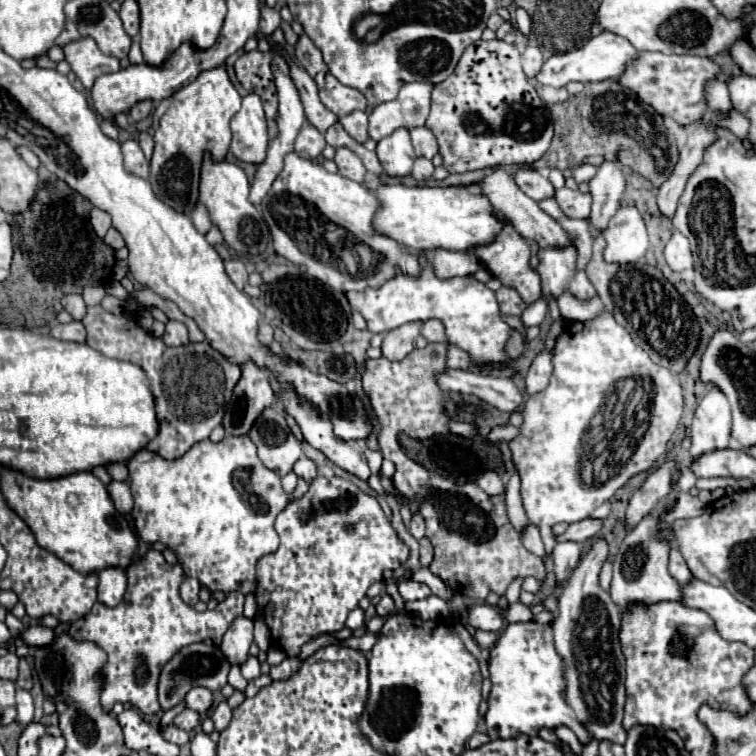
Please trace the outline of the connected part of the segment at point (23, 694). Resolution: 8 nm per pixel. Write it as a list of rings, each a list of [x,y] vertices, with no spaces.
[[[17,688],[15,698],[17,698],[17,722],[23,726],[31,724],[33,722],[33,698],[31,698],[31,694],[23,688]]]

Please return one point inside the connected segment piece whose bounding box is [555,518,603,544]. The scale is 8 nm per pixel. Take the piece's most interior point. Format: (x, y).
(582, 531)

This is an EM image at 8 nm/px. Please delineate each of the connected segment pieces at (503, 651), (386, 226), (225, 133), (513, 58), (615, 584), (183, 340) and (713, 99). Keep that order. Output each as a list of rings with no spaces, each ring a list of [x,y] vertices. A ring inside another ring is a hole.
[[[533,620],[509,624],[491,650],[489,672],[492,688],[485,724],[493,740],[519,738],[521,734],[537,736],[541,728],[555,730],[559,726],[571,728],[581,744],[593,740],[565,702],[565,662],[555,652],[549,624],[537,624]]]
[[[379,186],[375,188],[377,198],[381,198],[381,210],[377,212],[377,230],[381,234],[389,234],[397,242],[417,250],[417,252],[431,252],[431,250],[469,250],[475,246],[491,244],[497,234],[503,230],[507,220],[497,214],[485,194],[471,194],[463,186]]]
[[[225,68],[205,70],[195,82],[181,88],[177,94],[159,102],[153,112],[155,148],[151,156],[149,184],[155,196],[169,208],[191,214],[199,202],[199,174],[205,152],[213,162],[221,162],[227,156],[231,144],[229,120],[241,108],[241,96],[229,82]]]
[[[477,40],[465,48],[455,72],[435,86],[431,114],[425,126],[435,134],[439,154],[443,156],[449,174],[493,168],[501,166],[503,162],[531,164],[547,152],[553,138],[549,108],[539,100],[535,88],[525,78],[521,70],[521,56],[515,44],[507,44],[503,40]]]
[[[647,514],[633,530],[623,538],[619,552],[613,558],[613,582],[611,582],[611,598],[613,602],[625,610],[629,602],[645,602],[655,604],[661,600],[681,600],[683,588],[669,574],[669,552],[675,546],[675,532],[669,522],[661,516]]]
[[[169,320],[167,326],[165,326],[165,334],[163,334],[163,342],[167,346],[183,346],[189,342],[187,338],[187,328],[183,322],[175,322],[175,320]]]
[[[713,80],[705,92],[707,92],[707,102],[709,102],[711,110],[717,112],[717,110],[729,110],[731,108],[731,98],[729,98],[729,90],[727,90],[725,82]]]

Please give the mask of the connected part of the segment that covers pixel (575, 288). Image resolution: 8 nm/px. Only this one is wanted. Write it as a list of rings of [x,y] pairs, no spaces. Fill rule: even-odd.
[[[579,270],[577,276],[573,278],[573,282],[569,284],[569,292],[571,292],[577,300],[583,300],[583,302],[585,302],[585,300],[591,300],[593,296],[597,296],[593,284],[589,282],[589,278],[585,276],[583,270]]]

